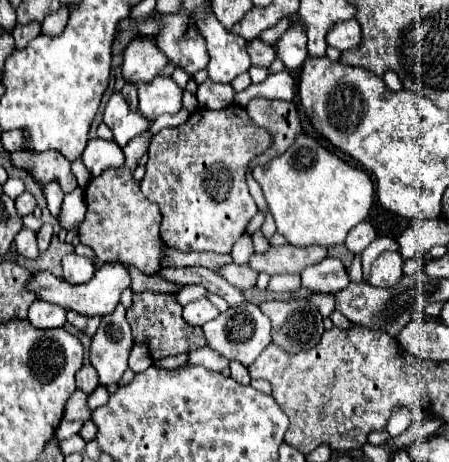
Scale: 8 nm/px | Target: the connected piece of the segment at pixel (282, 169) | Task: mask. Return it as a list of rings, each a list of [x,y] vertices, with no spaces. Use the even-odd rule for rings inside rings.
[[[306,134],[272,162],[256,166],[252,174],[262,186],[278,232],[292,246],[342,244],[348,232],[370,214],[374,202],[370,176],[362,168],[352,168]]]

